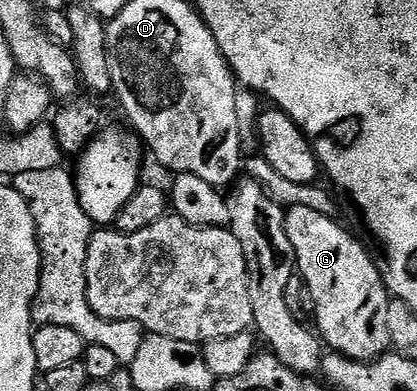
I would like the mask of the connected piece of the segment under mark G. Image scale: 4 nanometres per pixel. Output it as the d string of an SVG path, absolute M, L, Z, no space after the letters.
M297 205L285 214L287 239L291 239L295 269L315 299L313 313L317 318L316 332L332 352L341 353L352 361L375 361L390 352L391 331L387 331L387 307L391 300L389 288L385 286L382 270L373 262L373 257L340 225L325 213L309 205Z

